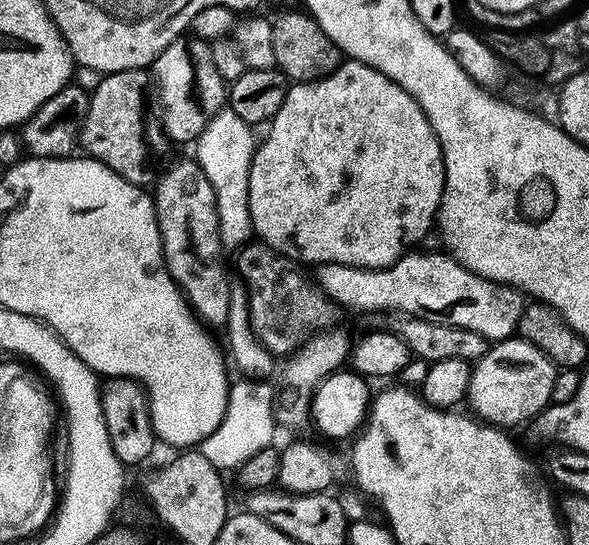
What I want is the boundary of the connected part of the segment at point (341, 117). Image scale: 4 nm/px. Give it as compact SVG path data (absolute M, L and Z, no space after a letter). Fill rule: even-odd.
M345 59L340 68L320 80L308 83L293 83L278 114L267 125L264 140L257 143L250 166L250 218L255 235L267 247L281 252L289 261L301 265L313 264L349 264L355 268L388 268L405 254L417 247L420 239L433 231L438 220L440 203L444 197L444 159L438 138L418 102L409 92L402 90L398 82L386 78L377 68L366 66L357 60Z

